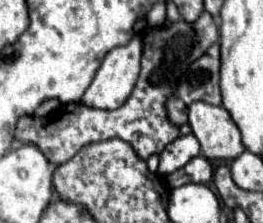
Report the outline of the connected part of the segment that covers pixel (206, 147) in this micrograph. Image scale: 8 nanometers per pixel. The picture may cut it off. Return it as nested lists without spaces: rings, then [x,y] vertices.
[[[203,101],[191,103],[189,125],[201,143],[201,155],[207,159],[235,159],[245,151],[239,129],[223,107]]]

